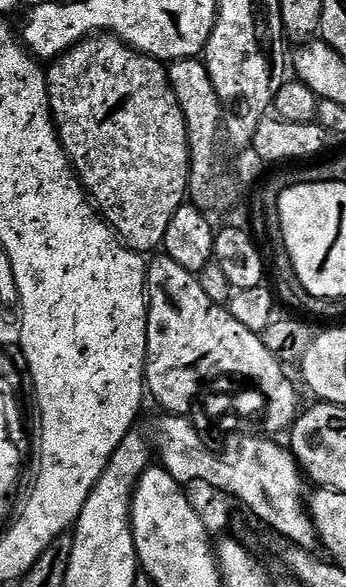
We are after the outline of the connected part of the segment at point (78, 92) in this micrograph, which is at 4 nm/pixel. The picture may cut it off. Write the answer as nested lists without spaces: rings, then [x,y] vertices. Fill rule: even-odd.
[[[90,36],[87,42],[86,39],[79,41],[78,45],[49,63],[46,70],[46,89],[50,91],[50,113],[54,120],[54,128],[58,132],[58,138],[66,150],[66,156],[70,159],[74,173],[83,184],[89,201],[96,207],[106,225],[129,249],[135,252],[147,252],[146,250],[154,249],[157,251],[161,247],[164,236],[168,232],[168,224],[172,224],[172,216],[176,216],[176,212],[187,201],[186,189],[191,189],[192,186],[192,167],[184,112],[176,100],[176,92],[172,92],[167,67],[161,66],[156,59],[149,58],[138,50],[141,49],[121,42],[113,36]]]

